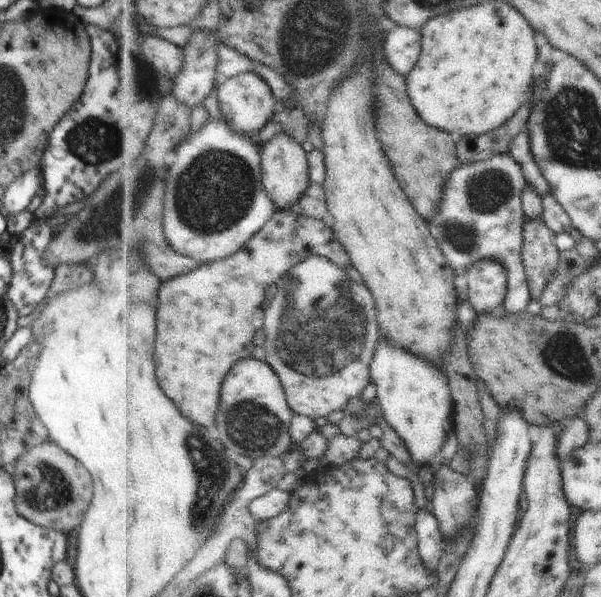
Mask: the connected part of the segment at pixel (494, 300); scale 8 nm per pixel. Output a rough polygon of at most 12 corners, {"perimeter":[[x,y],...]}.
{"perimeter":[[481,259],[470,272],[478,314],[496,314],[508,297],[508,270]]}

